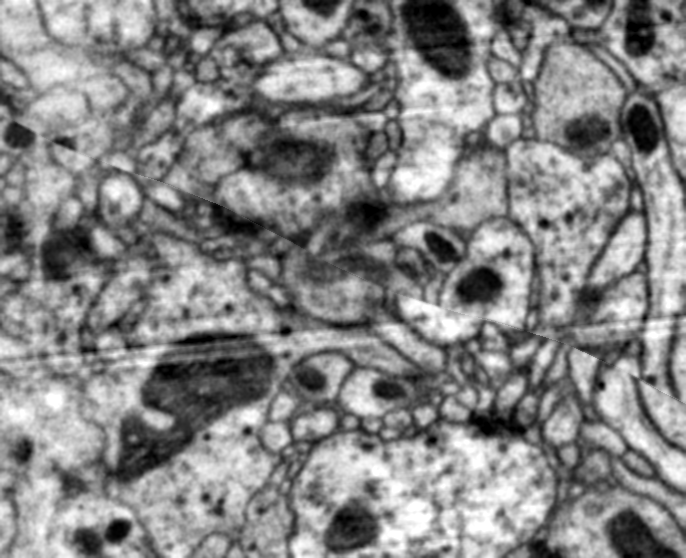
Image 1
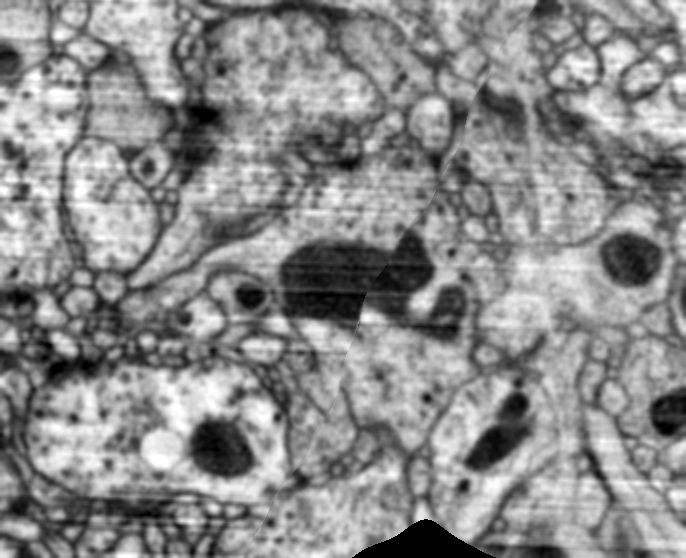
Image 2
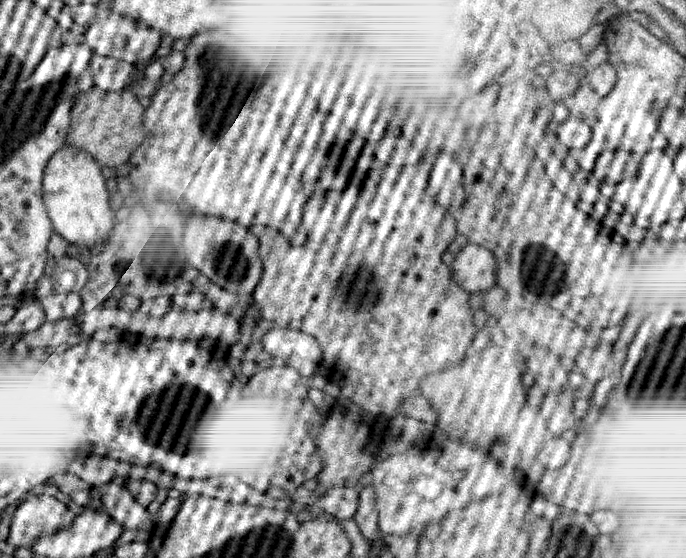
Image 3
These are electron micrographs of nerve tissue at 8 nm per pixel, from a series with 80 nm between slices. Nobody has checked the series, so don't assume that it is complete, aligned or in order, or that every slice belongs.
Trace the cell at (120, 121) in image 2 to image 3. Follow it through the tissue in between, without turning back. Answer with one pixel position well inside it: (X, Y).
(109, 125)

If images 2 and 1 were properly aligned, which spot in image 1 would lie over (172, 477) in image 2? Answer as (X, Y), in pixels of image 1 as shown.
(409, 546)

